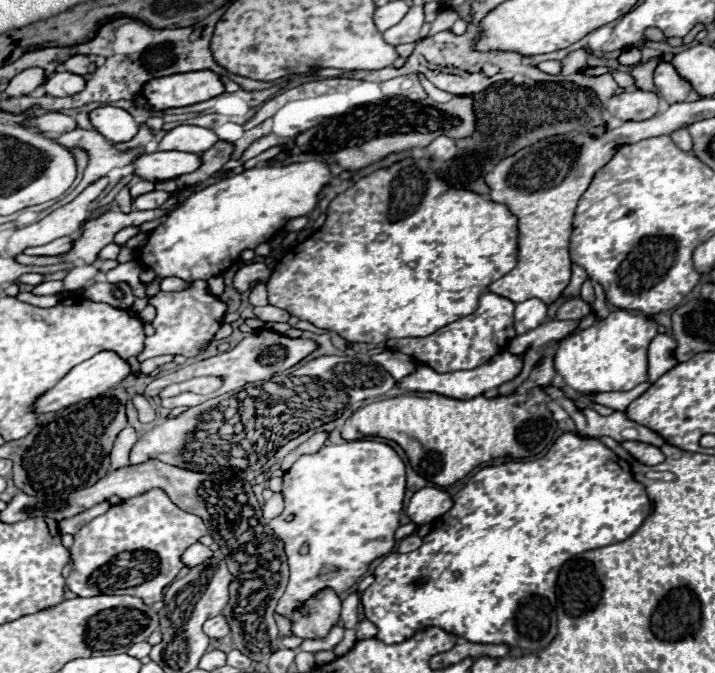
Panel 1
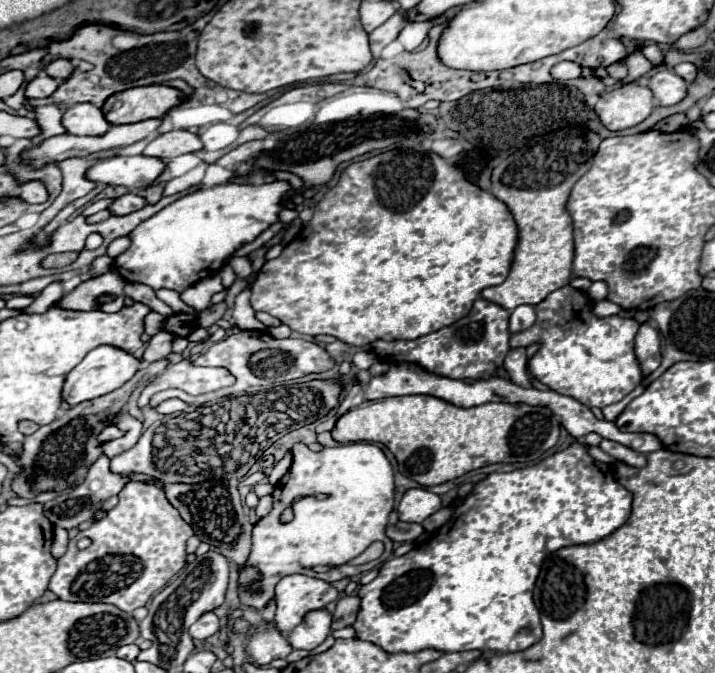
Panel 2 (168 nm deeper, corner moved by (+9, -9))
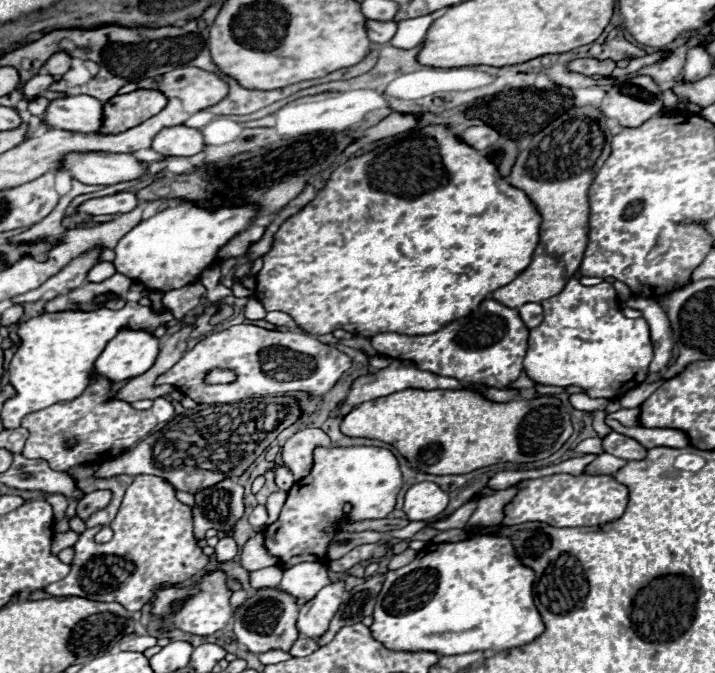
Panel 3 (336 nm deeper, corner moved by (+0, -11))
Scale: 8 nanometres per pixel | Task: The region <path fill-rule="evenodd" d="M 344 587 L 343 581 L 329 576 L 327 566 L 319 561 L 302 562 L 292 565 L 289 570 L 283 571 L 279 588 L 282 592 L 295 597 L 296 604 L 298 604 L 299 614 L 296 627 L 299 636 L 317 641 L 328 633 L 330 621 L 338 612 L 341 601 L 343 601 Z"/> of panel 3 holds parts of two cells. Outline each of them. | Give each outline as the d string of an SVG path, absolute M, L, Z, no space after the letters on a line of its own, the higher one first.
M302 562L283 571L279 588L282 592L295 597L298 607L302 607L312 600L320 589L332 584L333 581L334 578L328 575L327 566L324 563Z
M334 579L332 584L320 589L305 606L299 607L296 624L299 636L317 641L328 633L330 621L343 601L344 587L343 581Z

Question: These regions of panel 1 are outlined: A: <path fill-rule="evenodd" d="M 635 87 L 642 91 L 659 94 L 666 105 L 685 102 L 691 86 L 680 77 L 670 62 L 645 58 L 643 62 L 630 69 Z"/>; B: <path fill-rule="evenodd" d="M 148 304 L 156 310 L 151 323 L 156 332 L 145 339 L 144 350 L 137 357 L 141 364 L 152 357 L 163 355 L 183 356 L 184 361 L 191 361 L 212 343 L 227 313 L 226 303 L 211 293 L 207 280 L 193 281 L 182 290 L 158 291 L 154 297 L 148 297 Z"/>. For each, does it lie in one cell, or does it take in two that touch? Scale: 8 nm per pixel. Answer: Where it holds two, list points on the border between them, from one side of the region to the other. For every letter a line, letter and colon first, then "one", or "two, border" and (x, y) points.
A: two, border (658, 60), (652, 73), (652, 80), (659, 93)
B: one

